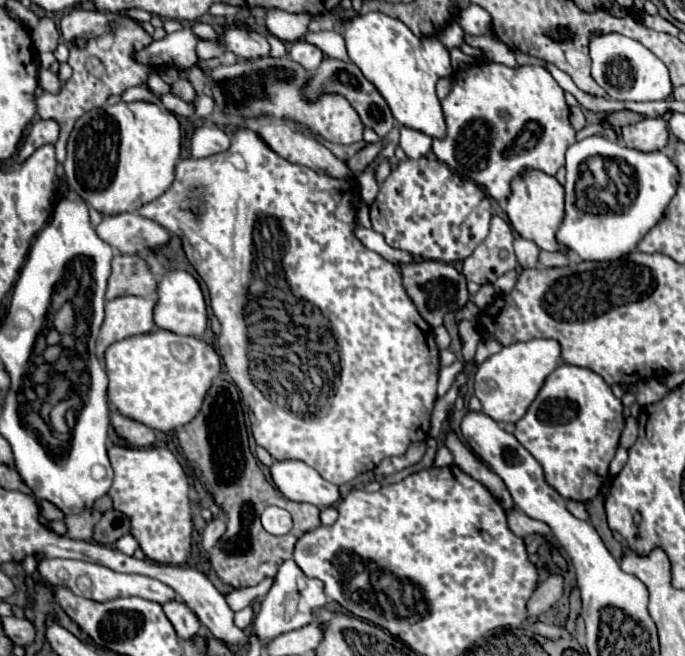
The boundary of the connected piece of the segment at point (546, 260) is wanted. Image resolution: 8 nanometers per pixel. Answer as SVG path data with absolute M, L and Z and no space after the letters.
M540 250L538 264L542 266L564 266L568 262L568 256L564 252L544 252Z

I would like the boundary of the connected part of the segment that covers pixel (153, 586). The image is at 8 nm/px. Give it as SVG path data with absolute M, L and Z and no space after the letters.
M46 558L46 560L40 560L38 564L38 570L40 574L52 584L52 586L68 586L74 594L78 596L84 596L84 598L94 598L98 602L104 602L104 600L112 600L112 598L124 598L124 596L140 596L140 598L146 598L146 600L152 600L152 602L158 602L158 604L166 604L170 600L176 600L176 592L168 586L168 584L162 584L160 580L156 578L150 578L150 576L142 576L142 574L120 574L120 572L114 572L106 566L100 566L100 564L92 564L92 562L82 562L82 560L62 560L62 558Z

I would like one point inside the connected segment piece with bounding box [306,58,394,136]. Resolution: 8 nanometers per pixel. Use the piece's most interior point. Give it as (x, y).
(345, 78)

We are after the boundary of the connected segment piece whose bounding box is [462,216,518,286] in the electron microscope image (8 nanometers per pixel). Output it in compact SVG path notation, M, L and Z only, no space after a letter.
M494 216L490 224L488 238L474 250L472 256L464 260L462 274L466 280L476 284L492 284L496 282L504 272L514 270L518 266L518 260L514 256L514 232L508 222Z

